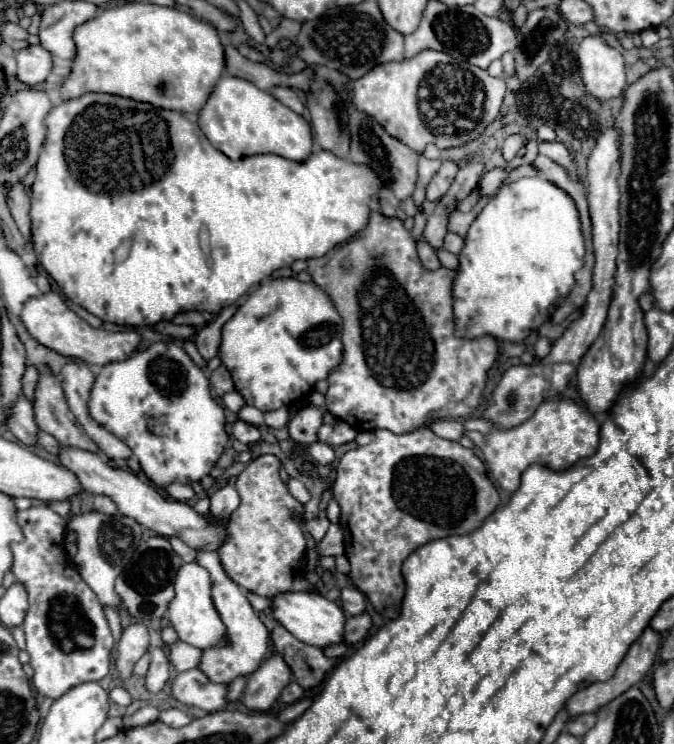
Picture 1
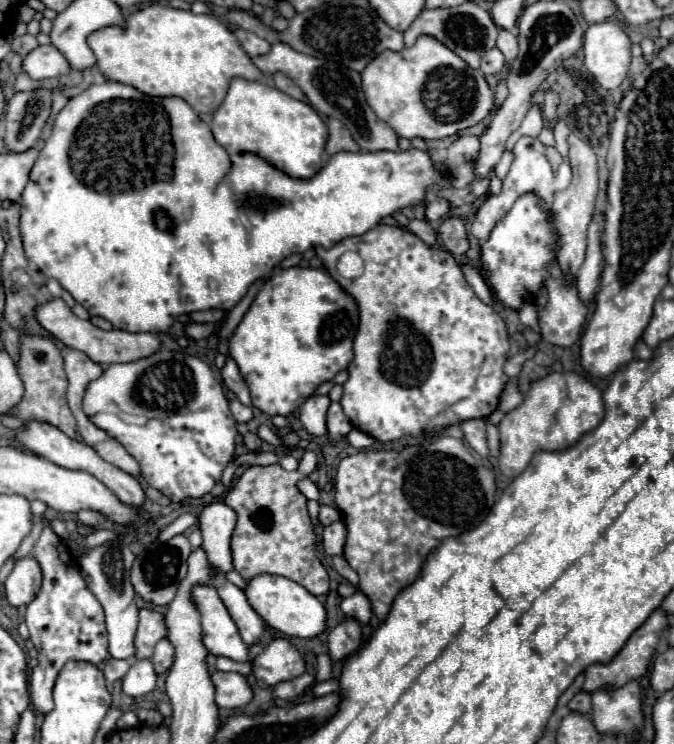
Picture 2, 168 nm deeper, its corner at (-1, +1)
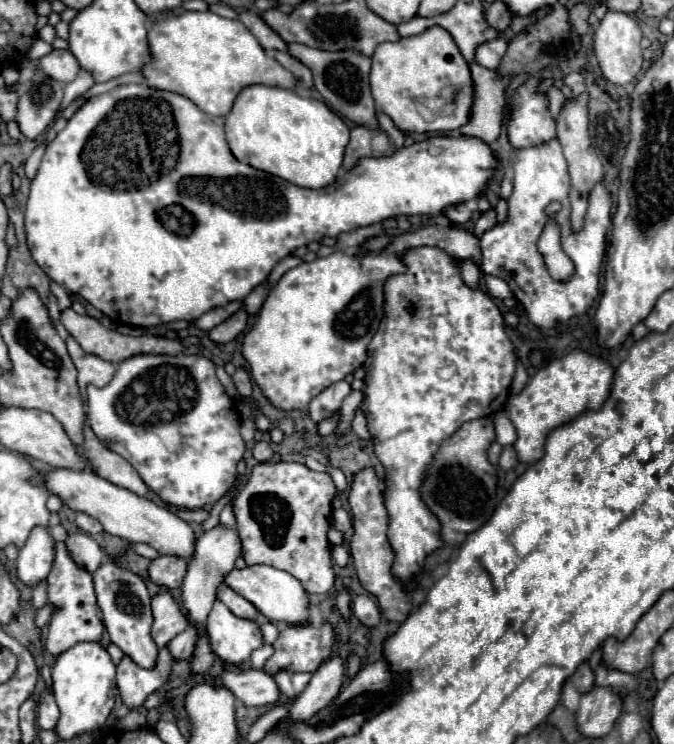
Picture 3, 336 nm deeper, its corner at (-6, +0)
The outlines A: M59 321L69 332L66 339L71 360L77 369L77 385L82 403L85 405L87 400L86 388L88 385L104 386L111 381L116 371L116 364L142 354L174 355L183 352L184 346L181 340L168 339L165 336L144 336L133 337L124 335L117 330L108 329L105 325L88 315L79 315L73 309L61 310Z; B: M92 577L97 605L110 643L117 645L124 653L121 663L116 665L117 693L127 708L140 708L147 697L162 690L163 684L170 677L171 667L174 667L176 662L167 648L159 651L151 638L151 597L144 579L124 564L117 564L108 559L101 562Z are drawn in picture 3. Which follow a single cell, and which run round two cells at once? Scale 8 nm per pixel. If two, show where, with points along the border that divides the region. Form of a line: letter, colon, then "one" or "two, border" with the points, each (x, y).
A: two, border (69, 336), (72, 336), (86, 352), (108, 360), (114, 365)
B: two, border (159, 651), (154, 663), (150, 667), (140, 666), (128, 656), (124, 656)

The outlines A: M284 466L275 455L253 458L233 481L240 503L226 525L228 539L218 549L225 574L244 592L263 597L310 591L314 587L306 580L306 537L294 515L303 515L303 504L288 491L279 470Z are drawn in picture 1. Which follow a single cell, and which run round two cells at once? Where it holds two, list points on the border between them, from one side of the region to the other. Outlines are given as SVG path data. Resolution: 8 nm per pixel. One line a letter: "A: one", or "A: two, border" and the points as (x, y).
A: one

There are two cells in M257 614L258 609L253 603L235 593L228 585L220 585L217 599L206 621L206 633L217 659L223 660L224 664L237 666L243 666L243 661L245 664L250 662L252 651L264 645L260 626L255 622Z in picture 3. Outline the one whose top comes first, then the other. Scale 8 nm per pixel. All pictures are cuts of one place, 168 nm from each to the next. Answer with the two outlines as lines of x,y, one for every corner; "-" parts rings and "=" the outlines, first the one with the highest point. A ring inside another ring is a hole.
222,583
217,590
217,599
226,605
233,615
240,619
255,621
258,609
247,599
235,593
231,587
=
219,599
206,621
206,633
216,658
237,666
243,666
243,661
248,664
252,651
264,645
259,627
255,621
233,615

